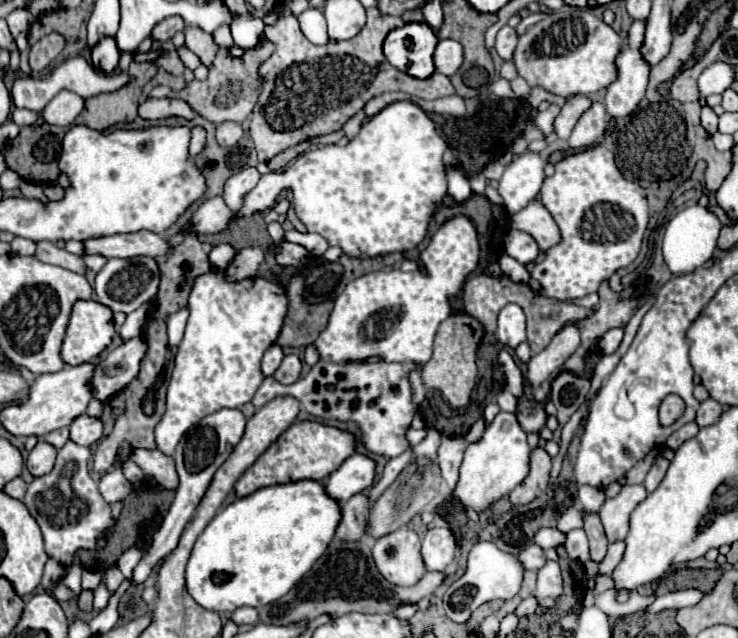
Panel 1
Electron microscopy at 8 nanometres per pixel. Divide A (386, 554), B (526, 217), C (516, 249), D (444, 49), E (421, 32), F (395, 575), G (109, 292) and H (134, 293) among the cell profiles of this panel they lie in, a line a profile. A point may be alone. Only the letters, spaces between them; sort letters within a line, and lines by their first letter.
A F
B
C
D
E
G H

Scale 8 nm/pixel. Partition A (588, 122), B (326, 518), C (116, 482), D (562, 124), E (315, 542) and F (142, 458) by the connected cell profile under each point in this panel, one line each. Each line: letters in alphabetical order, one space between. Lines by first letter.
A
B E
C
D
F

